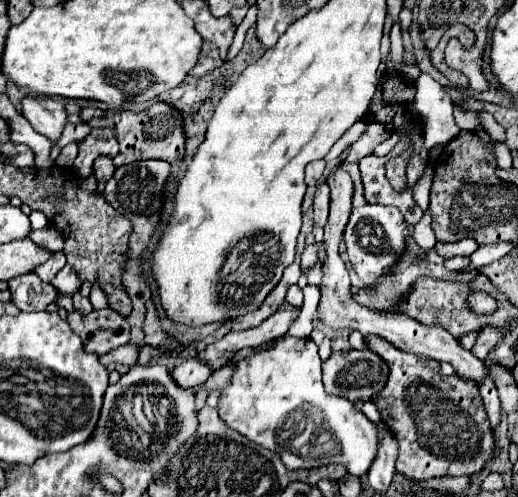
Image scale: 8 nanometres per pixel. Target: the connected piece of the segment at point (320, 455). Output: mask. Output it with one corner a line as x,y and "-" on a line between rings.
283,335
275,339
267,349
237,361
231,383
221,391
217,411
219,419
225,425
249,437
249,441
255,441
257,445
279,453
287,469
313,469
325,467
329,463
341,463
351,475
361,477
369,471
375,459
375,449
379,441
377,425
371,423
361,411
355,411
351,401
329,395
323,389
321,359
317,353
317,345
311,339

